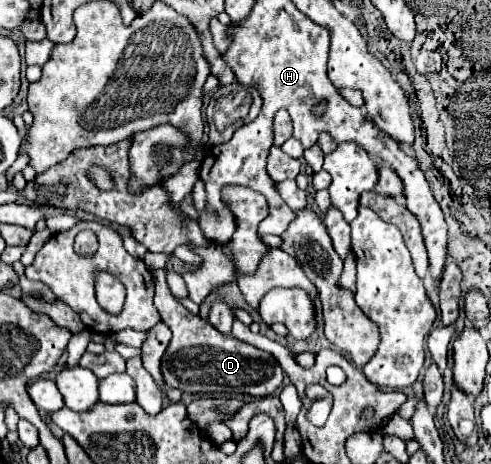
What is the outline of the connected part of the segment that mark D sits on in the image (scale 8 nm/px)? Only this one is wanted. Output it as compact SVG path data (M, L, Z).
M154 270L156 294L154 304L162 316L162 322L172 330L172 340L162 356L162 378L168 388L182 392L240 392L254 398L270 396L284 378L282 368L268 352L262 352L232 336L220 334L210 322L188 312L170 292L166 284L166 270Z

